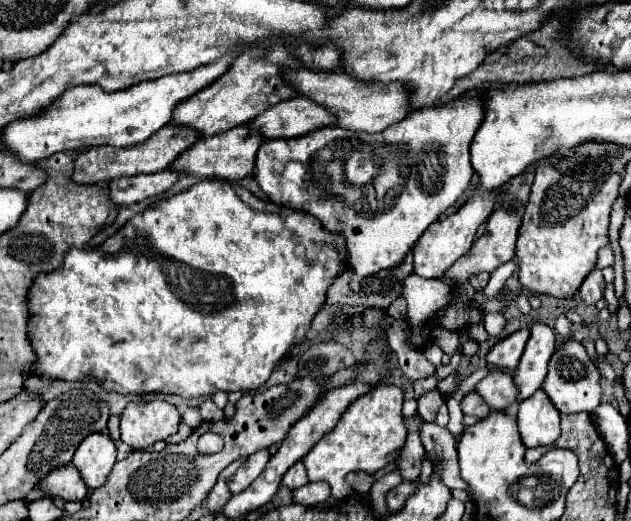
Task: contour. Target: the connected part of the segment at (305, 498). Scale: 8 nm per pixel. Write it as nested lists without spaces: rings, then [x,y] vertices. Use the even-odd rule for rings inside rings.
[[[315,481],[315,483],[307,483],[305,487],[299,487],[295,493],[293,493],[293,501],[295,503],[301,503],[301,505],[317,505],[317,503],[323,503],[331,497],[331,487],[329,483],[325,481]]]

